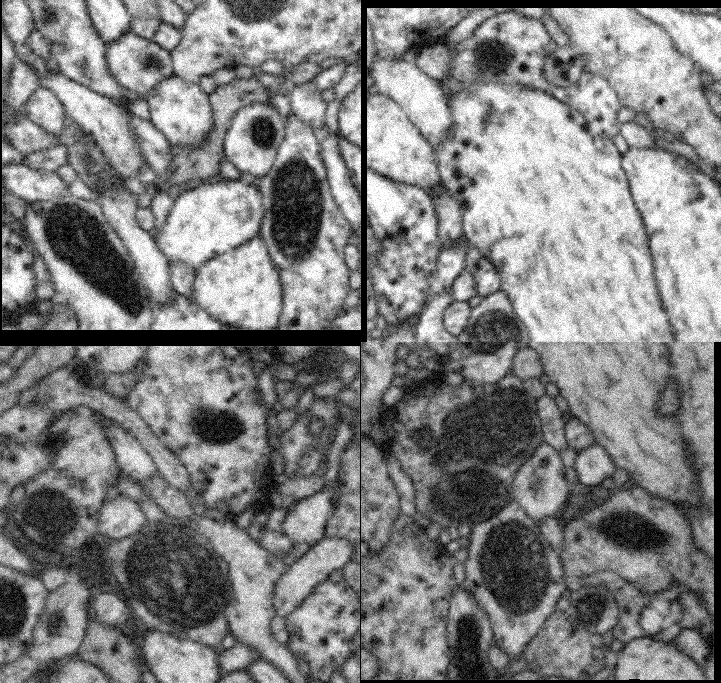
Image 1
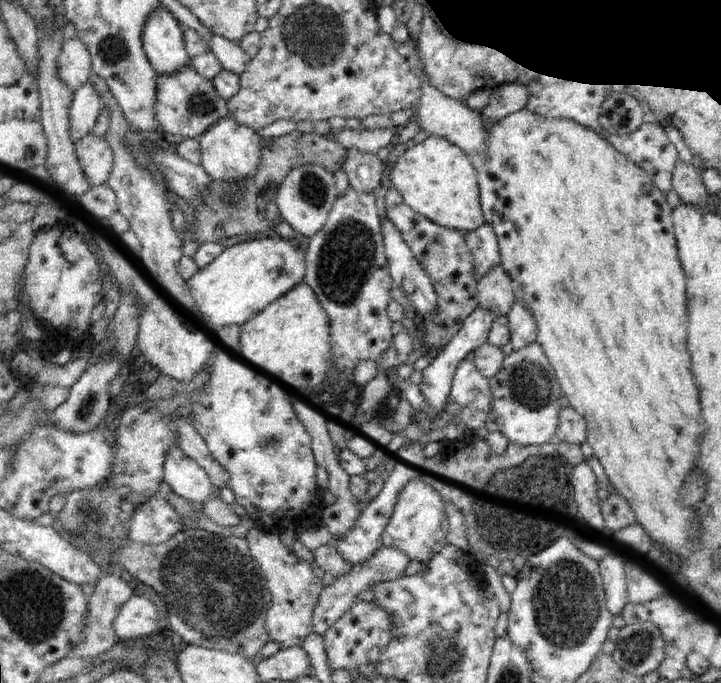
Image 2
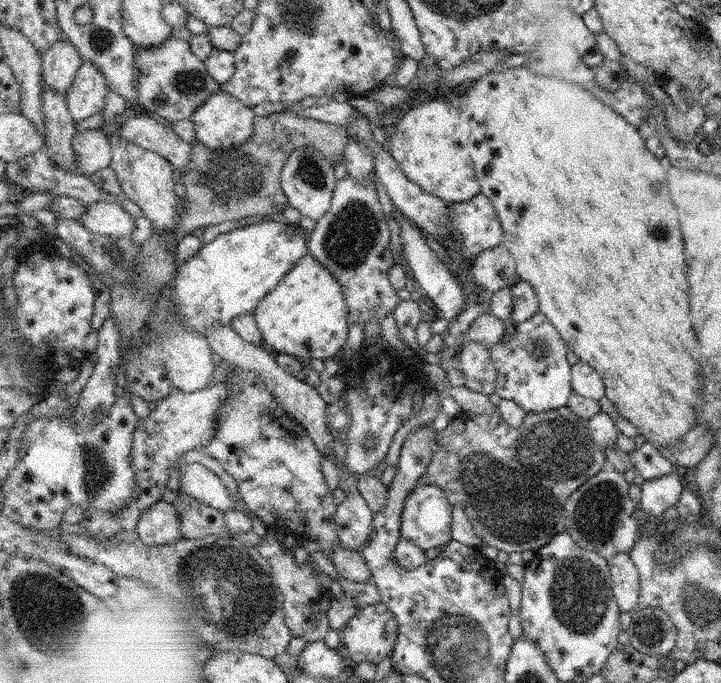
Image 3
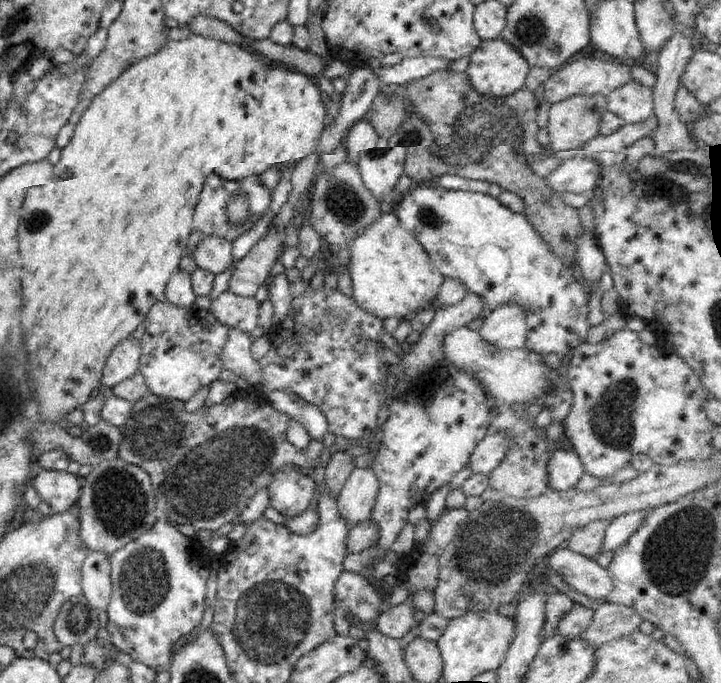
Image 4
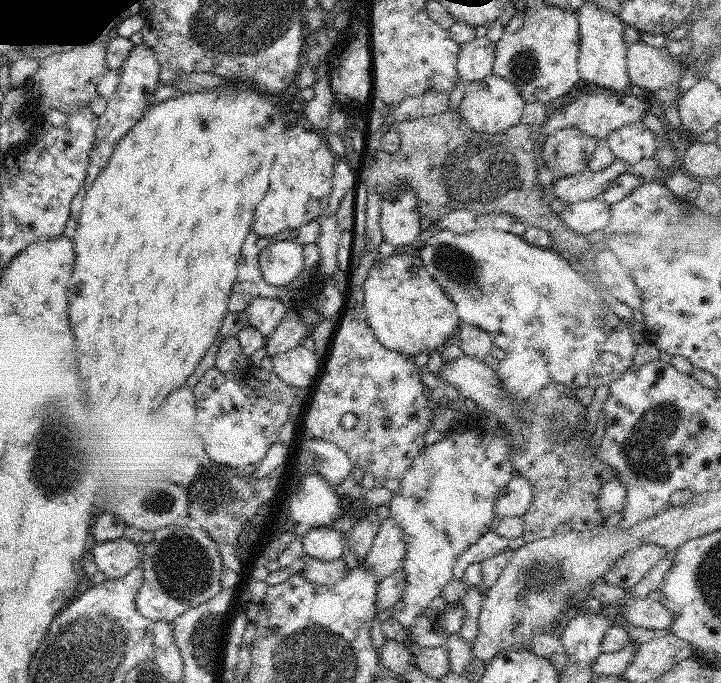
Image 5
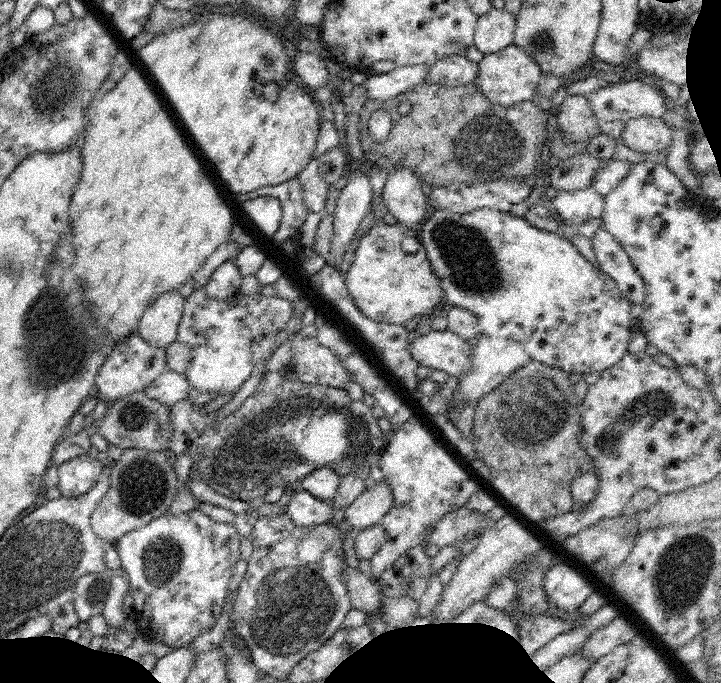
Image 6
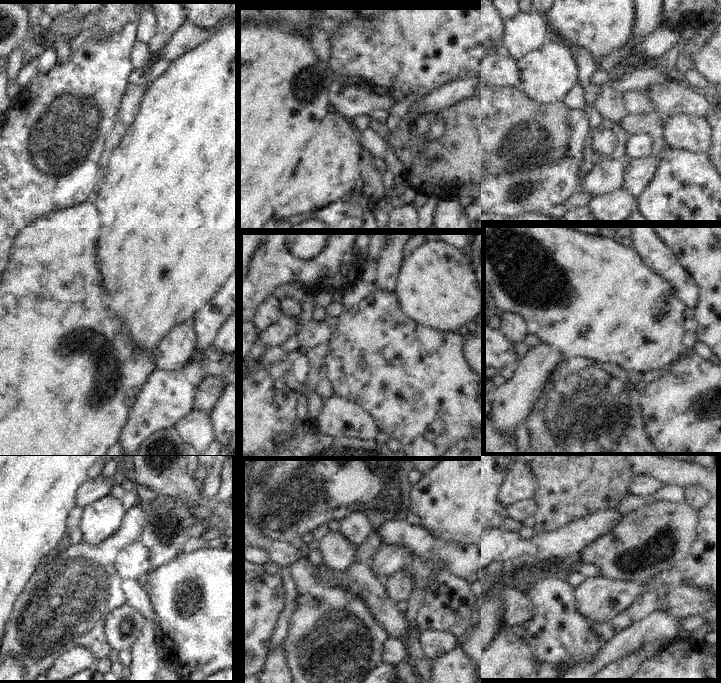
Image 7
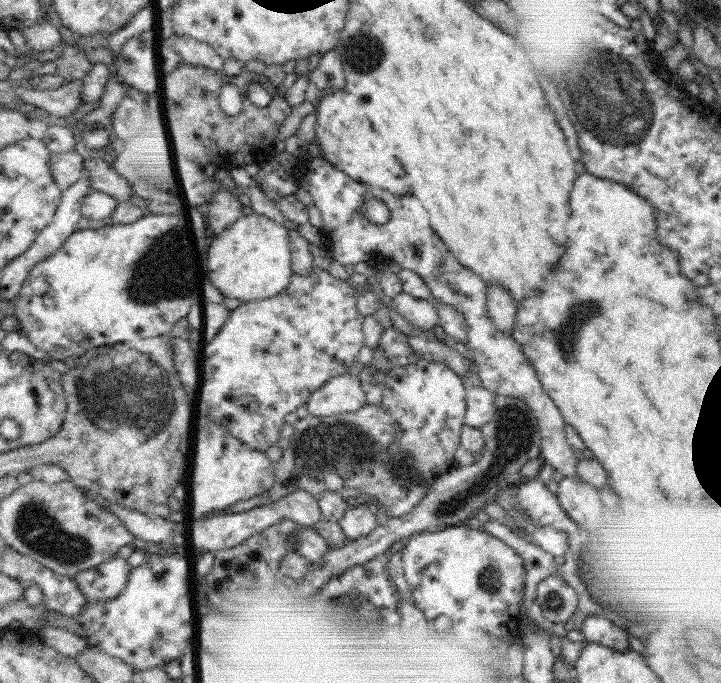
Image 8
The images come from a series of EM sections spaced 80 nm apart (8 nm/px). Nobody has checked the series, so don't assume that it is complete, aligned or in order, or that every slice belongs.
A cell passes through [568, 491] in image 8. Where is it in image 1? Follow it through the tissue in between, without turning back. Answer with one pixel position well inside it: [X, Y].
[593, 465]

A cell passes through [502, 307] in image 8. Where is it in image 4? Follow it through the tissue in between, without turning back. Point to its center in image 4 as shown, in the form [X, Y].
[122, 361]

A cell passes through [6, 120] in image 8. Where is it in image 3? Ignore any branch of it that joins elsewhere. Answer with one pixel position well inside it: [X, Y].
[93, 150]

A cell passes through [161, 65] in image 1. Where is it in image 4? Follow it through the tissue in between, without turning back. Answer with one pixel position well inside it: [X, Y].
[546, 23]

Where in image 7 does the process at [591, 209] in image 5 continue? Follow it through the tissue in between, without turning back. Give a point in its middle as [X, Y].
[610, 209]

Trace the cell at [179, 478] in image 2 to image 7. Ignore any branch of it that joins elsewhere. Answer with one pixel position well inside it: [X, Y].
[519, 484]

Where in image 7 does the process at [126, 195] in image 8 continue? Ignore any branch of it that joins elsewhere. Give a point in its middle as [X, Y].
[607, 176]

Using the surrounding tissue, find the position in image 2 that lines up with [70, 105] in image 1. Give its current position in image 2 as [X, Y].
[123, 148]

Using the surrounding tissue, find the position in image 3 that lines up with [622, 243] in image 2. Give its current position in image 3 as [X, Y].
[622, 204]

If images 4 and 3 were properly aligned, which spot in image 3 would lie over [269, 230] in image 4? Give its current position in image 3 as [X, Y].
[428, 257]

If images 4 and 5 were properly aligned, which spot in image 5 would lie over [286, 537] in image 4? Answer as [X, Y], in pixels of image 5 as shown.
[321, 584]

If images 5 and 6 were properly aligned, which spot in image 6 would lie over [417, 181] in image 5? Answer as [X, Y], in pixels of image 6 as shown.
[423, 151]

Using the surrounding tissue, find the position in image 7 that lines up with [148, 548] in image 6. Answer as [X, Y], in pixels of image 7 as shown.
[175, 583]

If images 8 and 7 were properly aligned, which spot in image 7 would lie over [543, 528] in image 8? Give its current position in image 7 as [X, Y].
[136, 553]

